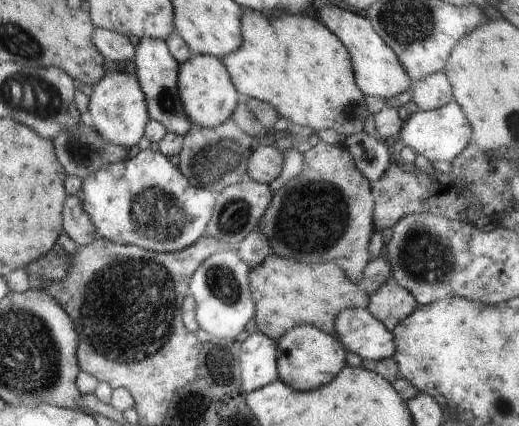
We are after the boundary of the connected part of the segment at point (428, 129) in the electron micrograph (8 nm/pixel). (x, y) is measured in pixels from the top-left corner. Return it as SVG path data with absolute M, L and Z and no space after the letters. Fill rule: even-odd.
M457 101L446 103L438 110L420 110L409 115L401 128L398 139L410 147L415 153L423 155L429 161L452 163L471 141L471 124Z

